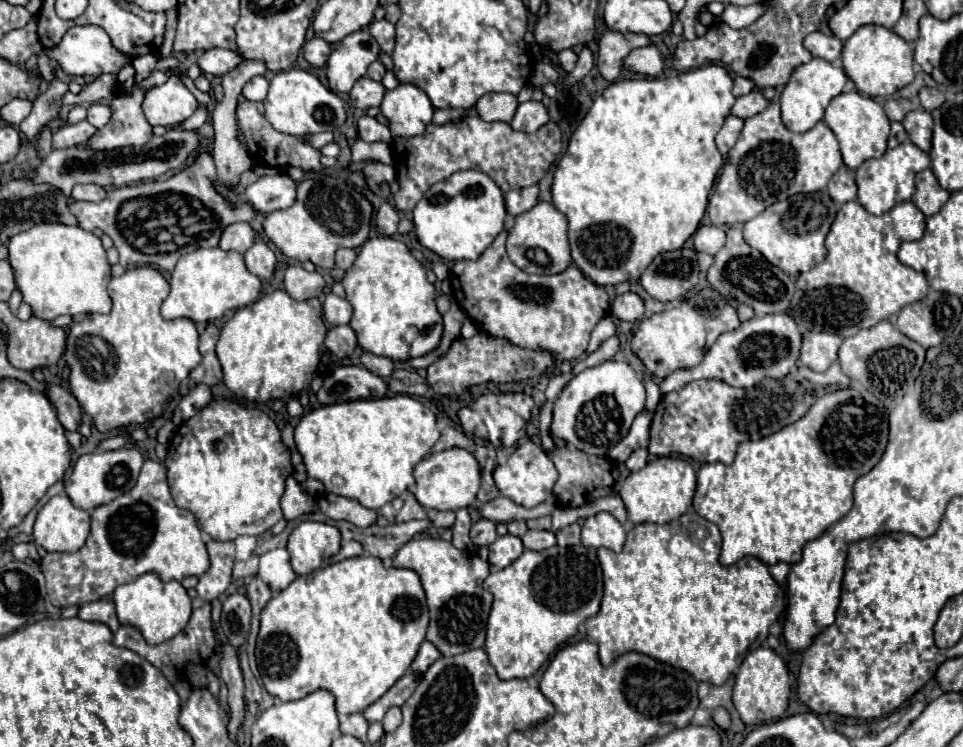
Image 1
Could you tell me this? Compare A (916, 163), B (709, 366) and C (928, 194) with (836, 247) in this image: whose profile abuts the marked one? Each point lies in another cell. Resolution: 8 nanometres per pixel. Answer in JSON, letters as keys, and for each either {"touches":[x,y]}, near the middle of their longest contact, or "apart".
{"A":{"touches":[881,213]},"B":{"touches":[794,322]},"C":{"touches":[918,208]}}

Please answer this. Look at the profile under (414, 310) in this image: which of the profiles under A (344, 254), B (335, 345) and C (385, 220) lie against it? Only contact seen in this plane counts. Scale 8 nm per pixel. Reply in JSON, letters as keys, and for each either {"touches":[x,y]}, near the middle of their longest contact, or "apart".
{"A":{"touches":[350,266]},"B":{"touches":[355,336]},"C":{"touches":[386,235]}}

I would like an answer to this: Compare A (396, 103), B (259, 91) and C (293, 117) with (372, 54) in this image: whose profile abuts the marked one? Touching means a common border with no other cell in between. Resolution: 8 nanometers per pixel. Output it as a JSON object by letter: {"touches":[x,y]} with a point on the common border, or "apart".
{"A":"apart","B":"apart","C":{"touches":[332,90]}}

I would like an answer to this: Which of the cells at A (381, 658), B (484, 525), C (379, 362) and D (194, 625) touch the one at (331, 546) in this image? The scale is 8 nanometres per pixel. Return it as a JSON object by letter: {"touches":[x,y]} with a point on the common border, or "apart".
{"A":{"touches":[313,571]},"B":"apart","C":"apart","D":"apart"}

